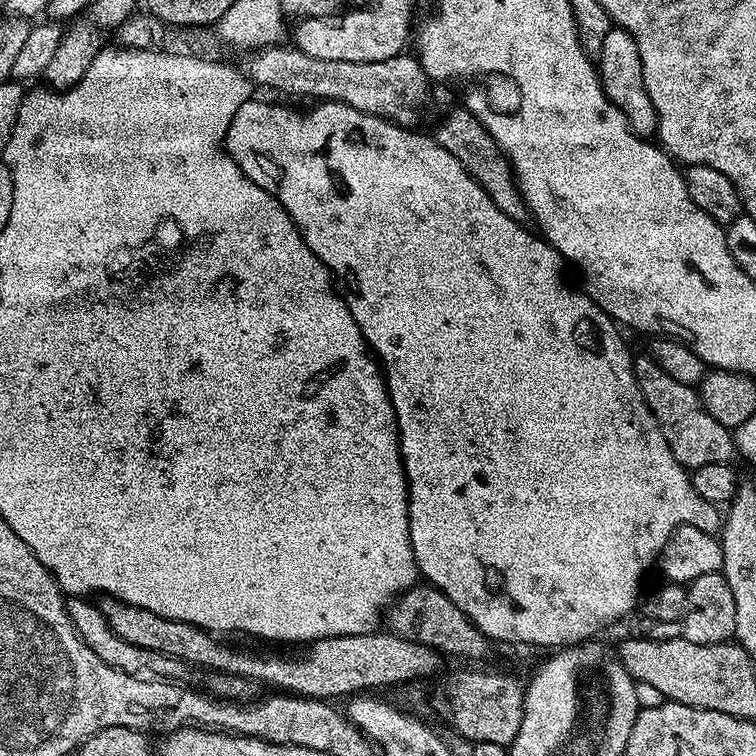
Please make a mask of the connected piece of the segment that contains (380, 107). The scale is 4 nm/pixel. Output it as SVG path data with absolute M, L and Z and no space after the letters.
M269 46L251 53L252 56L242 71L253 85L273 88L276 92L285 92L288 96L313 96L313 101L337 100L346 106L354 106L354 110L362 110L366 114L374 114L383 120L391 120L393 124L401 124L404 128L412 128L420 120L424 112L424 103L428 100L428 75L422 70L419 59L412 54L401 54L394 58L386 58L382 62L330 62L330 58L310 58L302 49L289 46Z

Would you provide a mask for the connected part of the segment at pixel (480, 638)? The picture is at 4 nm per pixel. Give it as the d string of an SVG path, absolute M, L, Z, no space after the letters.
M427 582L407 588L392 601L386 612L386 624L393 636L403 640L415 640L432 651L452 656L476 656L490 647L488 637L478 631L466 613L458 610L446 594L442 594Z

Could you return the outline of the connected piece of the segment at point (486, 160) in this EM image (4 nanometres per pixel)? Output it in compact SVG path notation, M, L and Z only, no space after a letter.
M463 106L450 109L441 118L440 125L437 126L436 132L434 131L434 138L440 143L442 150L450 150L450 154L454 154L454 158L458 158L458 162L462 162L462 166L476 179L478 186L482 186L482 190L486 190L486 194L490 194L494 206L498 206L498 210L502 210L502 214L521 222L529 219L530 213L516 186L512 165L500 151L494 138L490 138L490 134L482 126L482 122L478 122L478 118L474 118L472 112Z

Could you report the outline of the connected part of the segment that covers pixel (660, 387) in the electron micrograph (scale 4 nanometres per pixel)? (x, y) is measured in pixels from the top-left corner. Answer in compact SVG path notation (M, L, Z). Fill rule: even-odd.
M637 355L634 360L636 381L652 411L652 417L658 422L674 458L683 468L695 470L707 464L727 464L734 456L734 436L729 428L722 426L704 408L700 393L682 382L674 382L662 366L651 355Z

